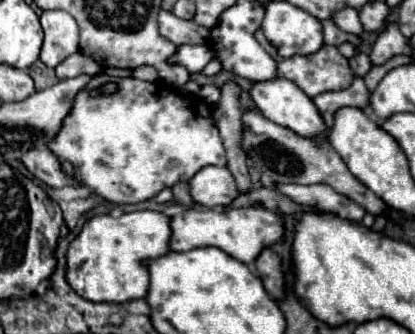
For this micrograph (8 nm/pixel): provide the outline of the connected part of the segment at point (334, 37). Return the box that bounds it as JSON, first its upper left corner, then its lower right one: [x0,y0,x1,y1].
[322,18,362,48]

